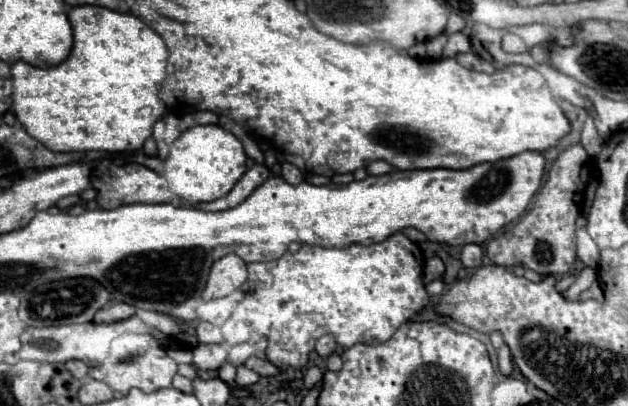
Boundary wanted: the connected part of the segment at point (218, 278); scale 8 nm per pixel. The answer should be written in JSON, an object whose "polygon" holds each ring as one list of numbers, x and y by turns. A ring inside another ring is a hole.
{"polygon":[[227,254,213,262,207,286,201,294,203,300,223,298,231,294,233,290,241,288,241,284,247,280,247,264,237,254]]}

